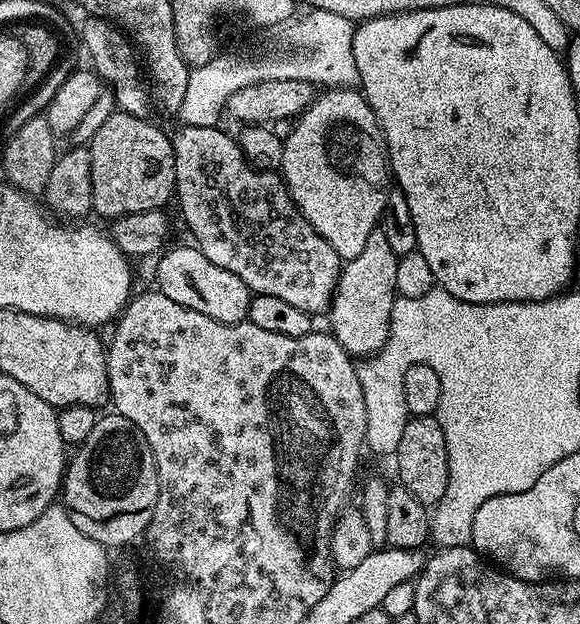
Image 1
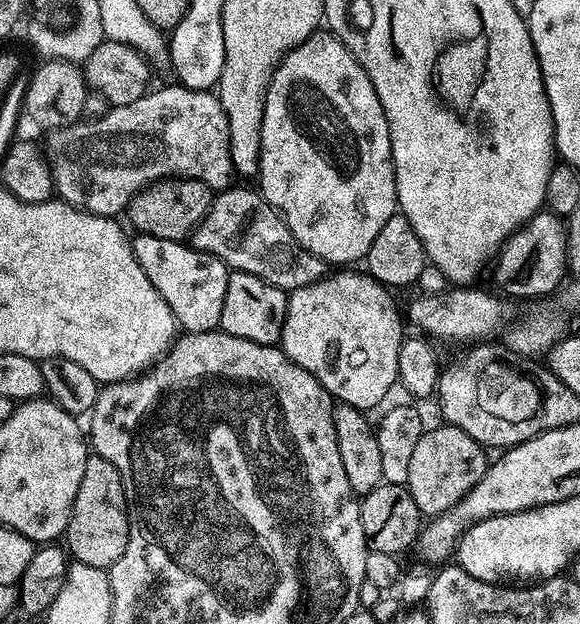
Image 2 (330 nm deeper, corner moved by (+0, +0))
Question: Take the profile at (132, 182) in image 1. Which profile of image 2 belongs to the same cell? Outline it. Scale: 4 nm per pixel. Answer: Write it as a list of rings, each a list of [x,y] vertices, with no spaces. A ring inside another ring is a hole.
[[[159,180],[149,188],[144,188],[128,204],[126,217],[136,227],[137,233],[166,238],[167,240],[187,241],[194,229],[207,215],[214,199],[213,189],[201,180]]]

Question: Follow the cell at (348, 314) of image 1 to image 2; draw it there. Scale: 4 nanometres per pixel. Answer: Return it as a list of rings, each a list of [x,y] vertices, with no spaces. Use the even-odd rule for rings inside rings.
[[[352,270],[346,276],[332,276],[327,275],[324,279],[311,284],[310,286],[304,286],[298,290],[288,293],[288,309],[286,310],[286,318],[284,319],[284,325],[282,326],[282,334],[280,335],[279,347],[284,349],[284,353],[293,361],[310,374],[314,378],[318,378],[318,382],[328,392],[328,395],[332,397],[333,401],[349,404],[355,408],[361,410],[369,410],[368,408],[376,408],[384,400],[384,395],[391,390],[392,384],[397,383],[398,380],[398,350],[400,349],[400,343],[406,338],[405,321],[402,319],[402,312],[396,309],[395,304],[392,302],[393,293],[389,291],[385,285],[376,281],[373,276],[367,274],[352,273]]]

